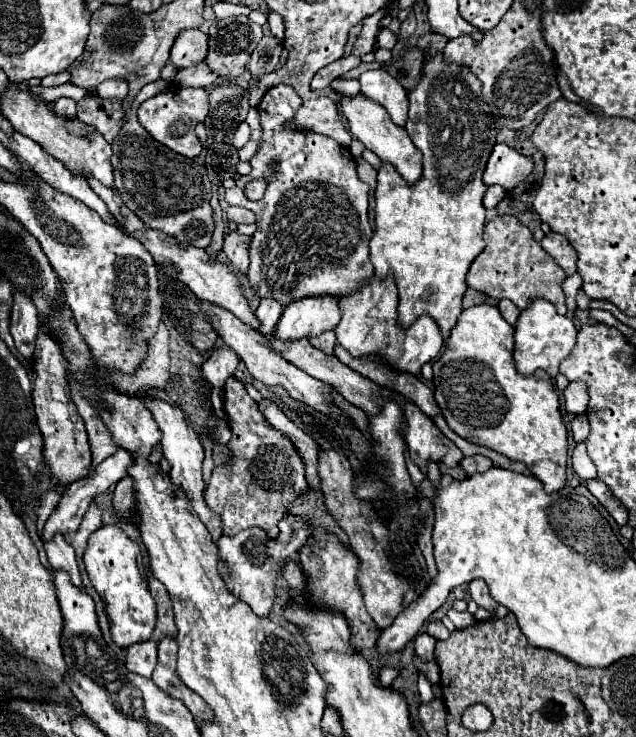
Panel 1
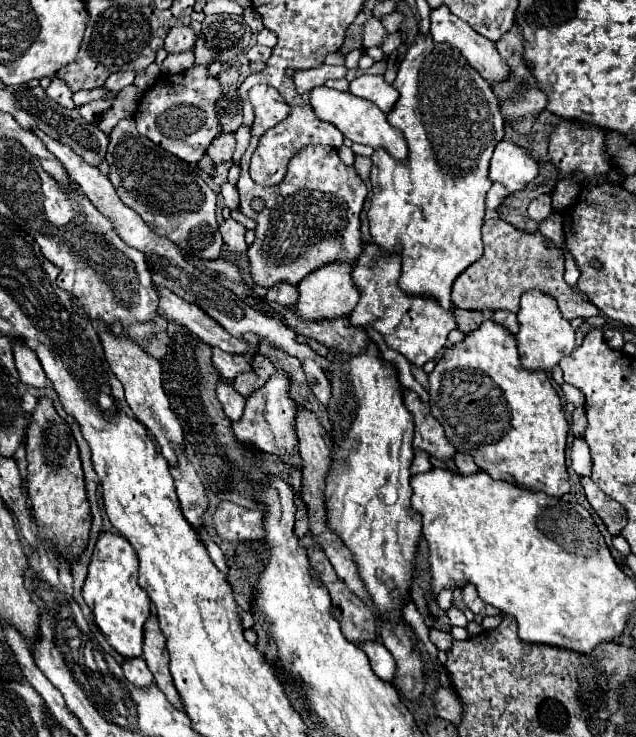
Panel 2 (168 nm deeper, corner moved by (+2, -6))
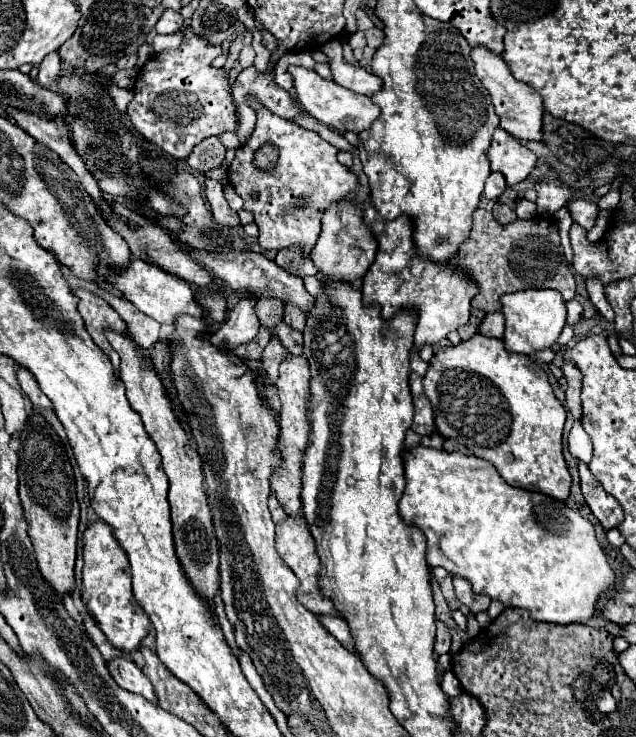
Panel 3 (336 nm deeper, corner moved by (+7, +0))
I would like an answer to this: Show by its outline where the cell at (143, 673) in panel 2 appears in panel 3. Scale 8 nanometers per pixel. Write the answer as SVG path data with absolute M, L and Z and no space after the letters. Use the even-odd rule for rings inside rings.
M114 658L108 662L108 670L110 670L110 676L114 678L114 682L132 692L132 694L140 694L144 696L146 700L150 702L158 702L156 700L156 694L154 694L154 688L150 684L150 680L144 676L144 672L128 658Z

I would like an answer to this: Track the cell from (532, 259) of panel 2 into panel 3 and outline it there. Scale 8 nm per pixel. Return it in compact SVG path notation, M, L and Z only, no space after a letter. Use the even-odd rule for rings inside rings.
M478 208L472 216L470 236L466 242L462 242L458 254L452 258L452 264L468 270L468 274L474 276L480 292L474 296L472 306L484 312L498 312L502 294L526 288L558 290L564 302L576 296L576 282L564 258L558 226L552 218L516 218L512 224L502 226L492 218L490 212Z

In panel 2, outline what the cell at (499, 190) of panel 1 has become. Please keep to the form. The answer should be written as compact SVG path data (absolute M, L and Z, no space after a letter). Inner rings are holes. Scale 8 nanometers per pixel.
M493 184L491 186L491 190L487 192L487 208L489 210L497 210L501 204L503 204L503 200L507 198L507 190L505 190L505 186L503 184Z

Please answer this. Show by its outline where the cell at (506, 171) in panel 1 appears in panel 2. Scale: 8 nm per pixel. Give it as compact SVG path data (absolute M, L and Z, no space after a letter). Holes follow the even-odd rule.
M501 140L495 146L489 178L507 188L507 192L517 192L525 188L537 176L537 162L527 150L515 146L513 142Z

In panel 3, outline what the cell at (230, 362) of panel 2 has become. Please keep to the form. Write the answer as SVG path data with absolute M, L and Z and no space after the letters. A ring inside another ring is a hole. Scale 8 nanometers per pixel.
M248 294L230 310L228 320L220 326L220 330L216 334L212 334L212 338L222 338L216 344L226 344L228 348L234 350L236 346L250 342L258 334L260 322L258 322L258 316L254 310L256 300L258 298L250 298L250 294Z

